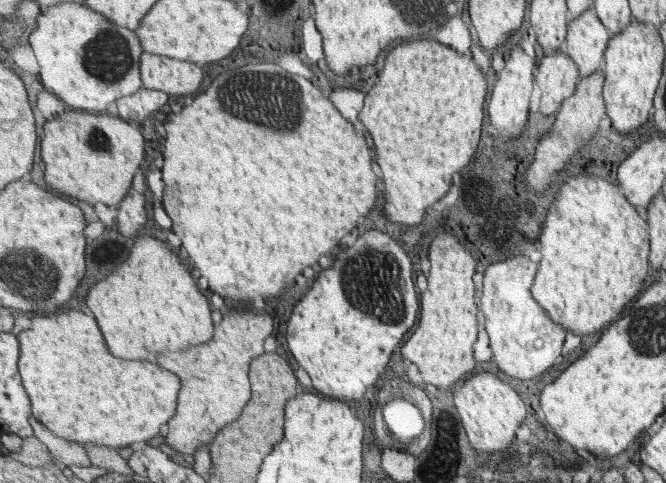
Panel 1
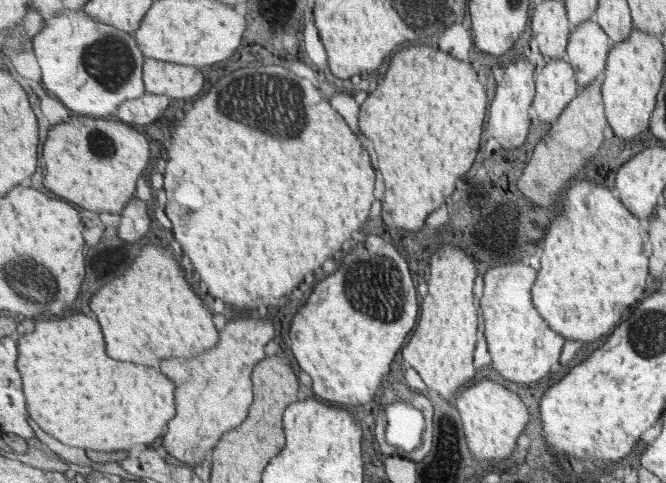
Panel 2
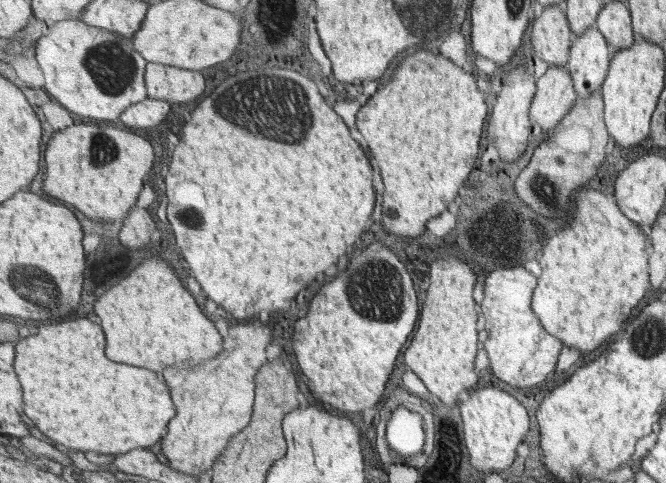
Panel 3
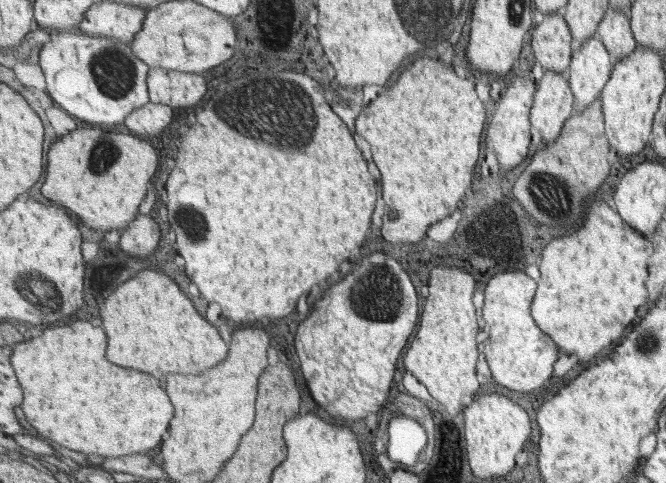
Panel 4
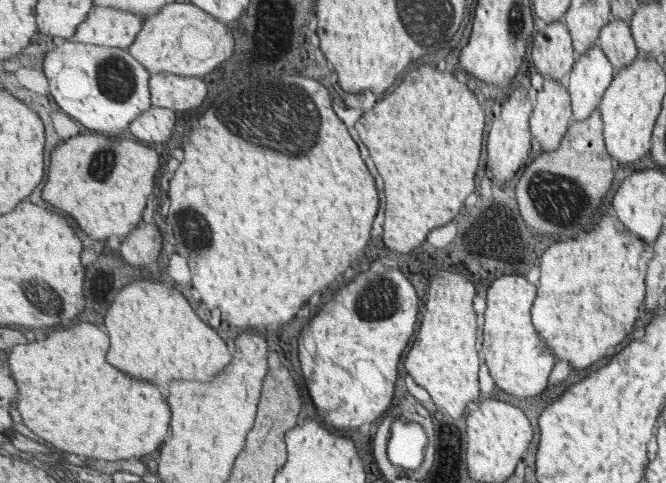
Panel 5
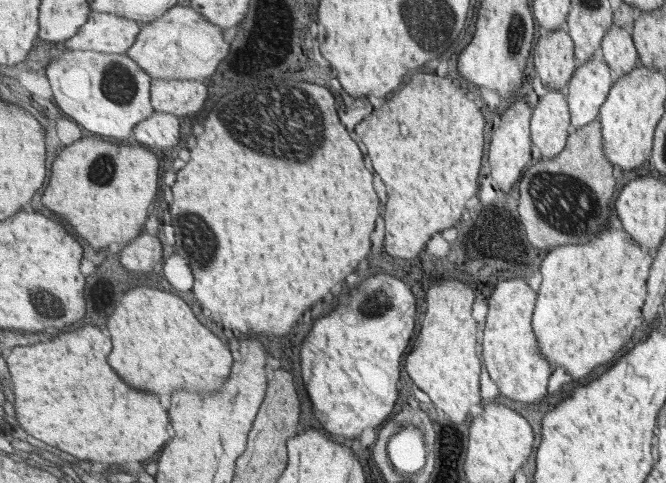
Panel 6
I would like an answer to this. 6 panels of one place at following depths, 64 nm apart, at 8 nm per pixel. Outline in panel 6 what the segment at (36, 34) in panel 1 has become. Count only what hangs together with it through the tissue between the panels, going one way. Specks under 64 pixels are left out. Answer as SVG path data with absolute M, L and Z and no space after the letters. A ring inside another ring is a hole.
M59 46L59 55L47 65L47 78L51 84L54 101L63 116L77 121L94 136L116 142L134 141L135 127L151 118L156 111L152 105L152 76L127 54L97 52L96 50L71 50Z

